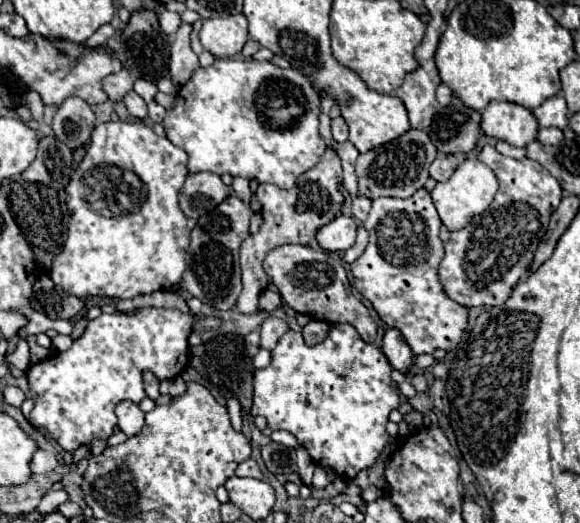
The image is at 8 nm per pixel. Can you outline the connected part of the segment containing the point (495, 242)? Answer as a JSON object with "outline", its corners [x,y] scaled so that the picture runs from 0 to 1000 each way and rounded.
{"outline":[[[836,277],[822,304],[857,335],[860,365],[836,407],[816,415],[795,442],[778,446],[757,507],[757,537],[767,560],[798,587],[850,587],[867,583],[888,541],[905,526],[971,365],[964,346],[912,300],[891,308],[857,293],[850,277]]]}

